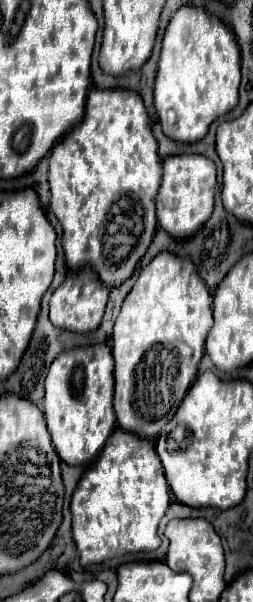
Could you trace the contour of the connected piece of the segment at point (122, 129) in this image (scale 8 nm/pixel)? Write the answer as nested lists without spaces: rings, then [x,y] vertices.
[[[92,89],[86,101],[86,115],[80,125],[68,131],[50,151],[50,209],[62,225],[62,247],[70,269],[92,265],[100,281],[116,287],[126,281],[156,233],[156,193],[162,177],[162,163],[150,119],[140,93],[130,89]]]

